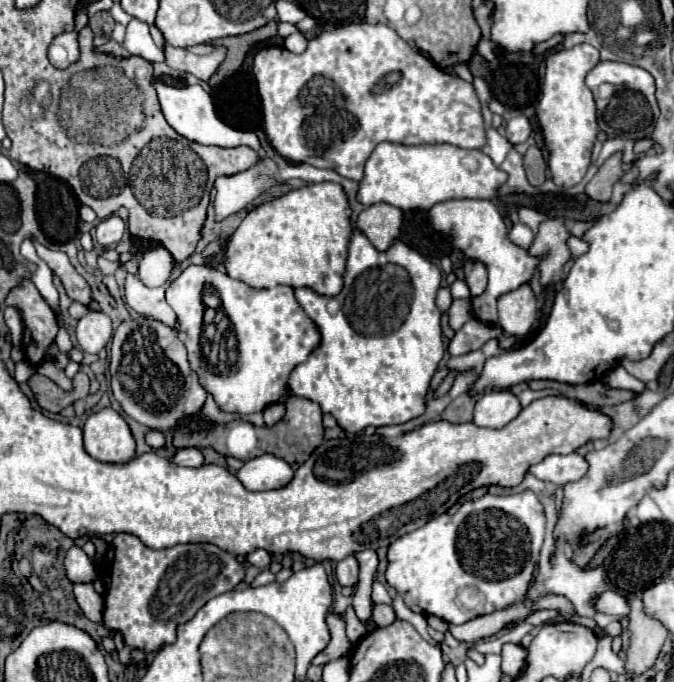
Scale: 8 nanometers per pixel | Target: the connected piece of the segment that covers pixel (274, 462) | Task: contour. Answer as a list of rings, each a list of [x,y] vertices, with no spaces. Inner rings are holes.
[[[264,454],[244,462],[244,466],[236,472],[236,478],[246,490],[272,490],[290,482],[292,468],[282,458]]]

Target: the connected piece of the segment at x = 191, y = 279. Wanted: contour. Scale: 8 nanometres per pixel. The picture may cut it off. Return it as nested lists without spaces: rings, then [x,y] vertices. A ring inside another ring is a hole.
[[[192,264],[176,280],[172,280],[166,290],[166,302],[176,312],[176,332],[188,350],[190,368],[198,374],[198,380],[214,398],[218,408],[230,414],[262,412],[268,404],[284,398],[288,394],[290,370],[306,362],[306,358],[314,350],[318,350],[322,340],[322,336],[318,334],[318,326],[314,326],[314,322],[306,316],[290,286],[256,290],[206,264]]]

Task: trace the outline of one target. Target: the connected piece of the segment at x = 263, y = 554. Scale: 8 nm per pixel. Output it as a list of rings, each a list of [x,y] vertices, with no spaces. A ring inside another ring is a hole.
[[[254,550],[252,554],[246,556],[246,562],[250,562],[256,568],[262,568],[262,570],[266,570],[270,566],[270,560],[272,560],[272,556],[266,550]]]

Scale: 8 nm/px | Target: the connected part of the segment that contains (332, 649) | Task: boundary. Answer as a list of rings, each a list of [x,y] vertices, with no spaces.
[[[330,612],[326,616],[326,624],[330,630],[330,644],[312,660],[312,664],[326,664],[334,658],[340,658],[346,654],[346,650],[350,646],[350,640],[346,636],[346,626],[344,626],[344,620],[340,616]]]

